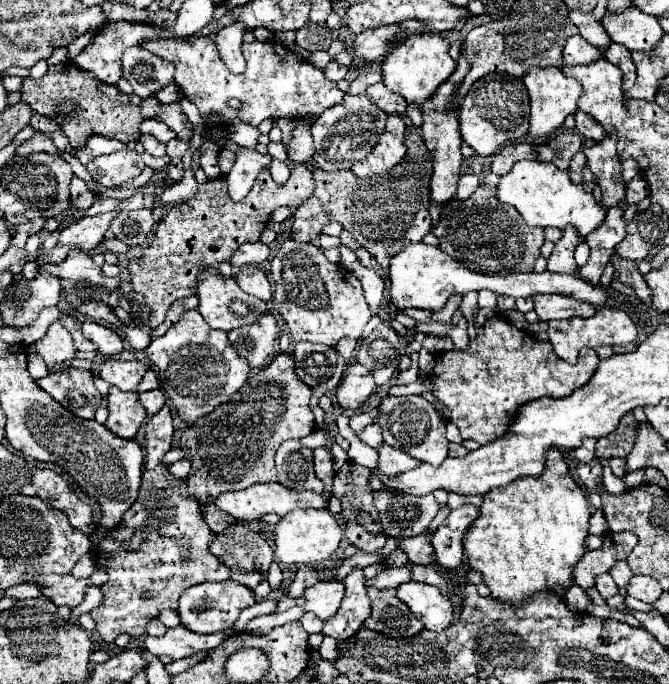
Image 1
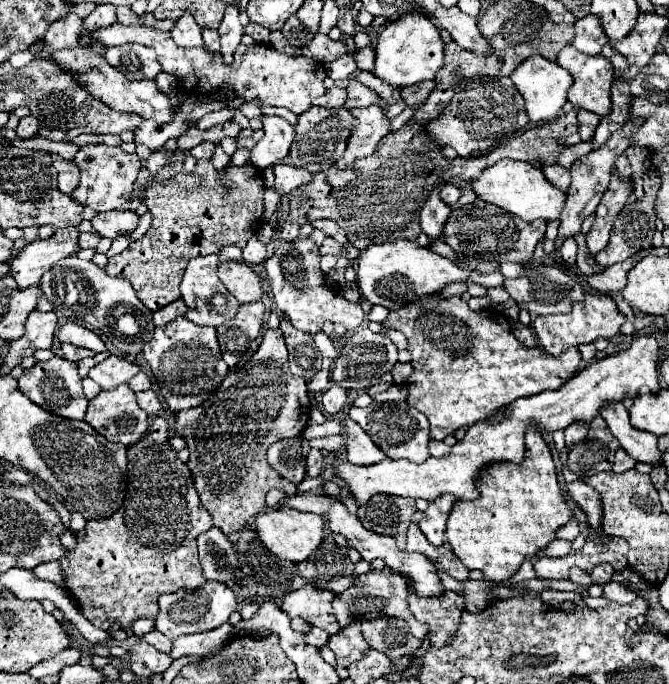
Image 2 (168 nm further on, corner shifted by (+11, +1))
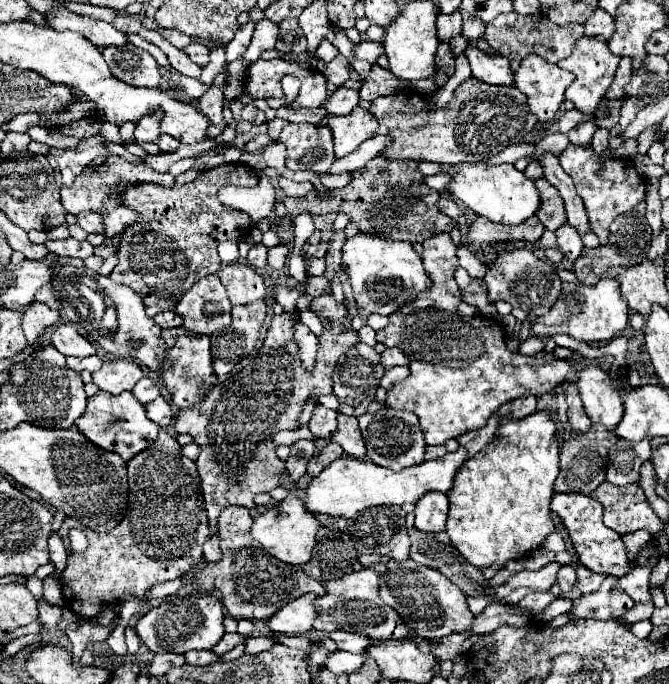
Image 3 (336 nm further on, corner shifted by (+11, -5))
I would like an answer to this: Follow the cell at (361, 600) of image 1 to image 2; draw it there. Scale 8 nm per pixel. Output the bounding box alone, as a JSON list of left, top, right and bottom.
[328,621,368,667]

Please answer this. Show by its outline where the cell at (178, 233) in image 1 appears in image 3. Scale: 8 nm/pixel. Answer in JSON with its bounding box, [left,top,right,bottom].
[110,163,258,317]

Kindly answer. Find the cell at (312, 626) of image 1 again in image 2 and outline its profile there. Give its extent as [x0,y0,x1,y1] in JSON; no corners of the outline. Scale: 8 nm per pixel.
[304,625,328,647]

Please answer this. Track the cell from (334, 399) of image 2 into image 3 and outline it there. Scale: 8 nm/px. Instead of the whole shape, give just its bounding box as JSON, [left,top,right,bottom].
[308,405,336,439]

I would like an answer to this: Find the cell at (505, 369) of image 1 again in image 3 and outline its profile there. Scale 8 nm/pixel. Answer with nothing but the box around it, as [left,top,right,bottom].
[378,233,570,445]

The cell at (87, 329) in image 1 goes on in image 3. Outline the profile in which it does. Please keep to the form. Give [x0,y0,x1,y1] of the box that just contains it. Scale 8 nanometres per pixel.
[50,325,96,357]

